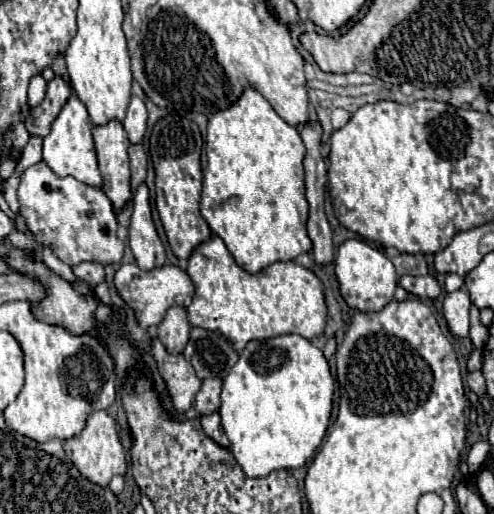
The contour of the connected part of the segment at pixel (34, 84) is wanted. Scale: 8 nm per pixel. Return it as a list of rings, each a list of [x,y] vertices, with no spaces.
[[[41,75],[31,79],[31,83],[29,83],[29,105],[31,105],[31,107],[35,107],[35,105],[39,105],[39,101],[43,101],[43,97],[45,97],[45,87],[47,87],[47,83],[43,81]]]

